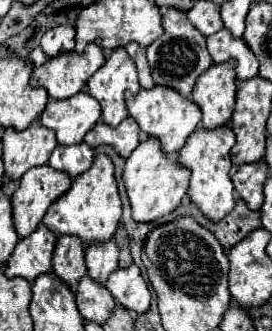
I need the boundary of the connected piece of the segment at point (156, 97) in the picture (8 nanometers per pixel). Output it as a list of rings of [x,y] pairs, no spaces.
[[[154,86],[150,90],[142,88],[136,96],[128,92],[126,106],[128,106],[128,112],[140,124],[140,130],[144,134],[156,136],[162,142],[162,148],[166,152],[178,152],[184,146],[186,138],[196,130],[202,118],[202,112],[198,112],[198,104],[184,98],[180,92],[174,92],[174,88],[162,88],[162,86]]]

